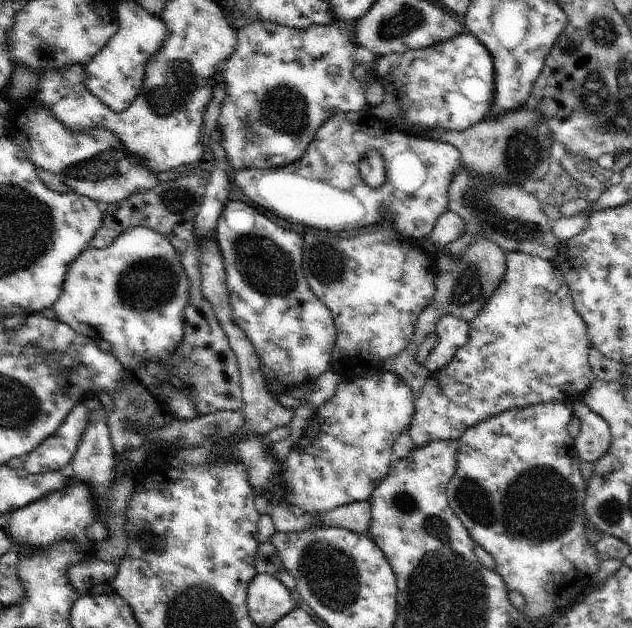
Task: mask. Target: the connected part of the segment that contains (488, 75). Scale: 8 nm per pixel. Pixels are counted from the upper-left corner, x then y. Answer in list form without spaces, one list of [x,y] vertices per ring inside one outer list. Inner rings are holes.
[[[468,31],[433,47],[415,49],[407,53],[379,55],[375,59],[374,77],[383,85],[384,99],[380,105],[368,107],[370,112],[383,123],[389,123],[395,129],[413,134],[419,139],[429,139],[430,132],[436,128],[463,133],[468,127],[483,120],[495,99],[495,71],[491,52]]]

